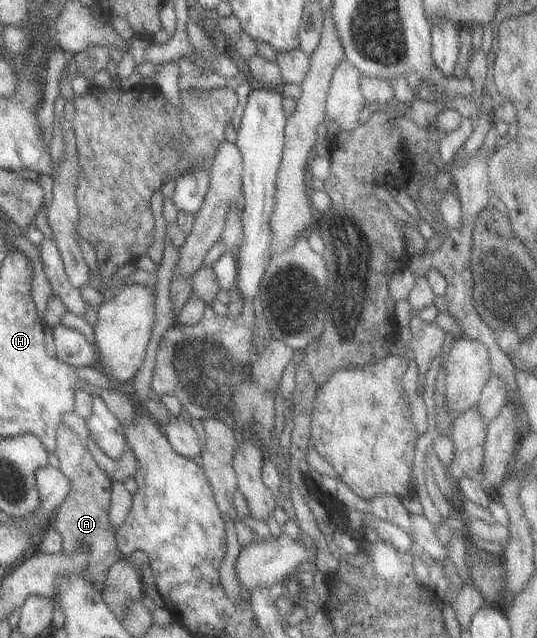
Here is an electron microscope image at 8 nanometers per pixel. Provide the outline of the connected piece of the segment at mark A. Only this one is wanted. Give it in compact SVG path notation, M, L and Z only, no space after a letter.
M63 421L56 429L54 455L59 459L59 468L57 469L66 475L70 490L57 506L55 515L51 517L51 527L61 536L61 552L68 554L73 550L79 550L87 554L88 565L82 573L84 579L103 585L109 566L121 557L116 546L115 529L111 527L107 517L110 478L96 466L89 452L85 450L84 443Z

